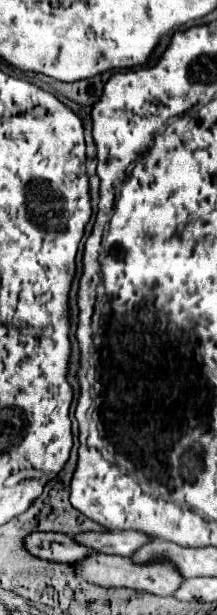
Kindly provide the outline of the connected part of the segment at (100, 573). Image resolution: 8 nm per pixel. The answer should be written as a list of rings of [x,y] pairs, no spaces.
[[[95,554],[91,560],[83,560],[83,564],[73,564],[75,572],[83,576],[83,580],[91,580],[91,584],[101,584],[103,588],[131,588],[137,592],[149,592],[155,596],[171,596],[179,584],[183,582],[181,574],[167,562],[153,562],[145,566],[137,566],[131,562],[131,558],[121,556],[107,556],[107,554]]]

